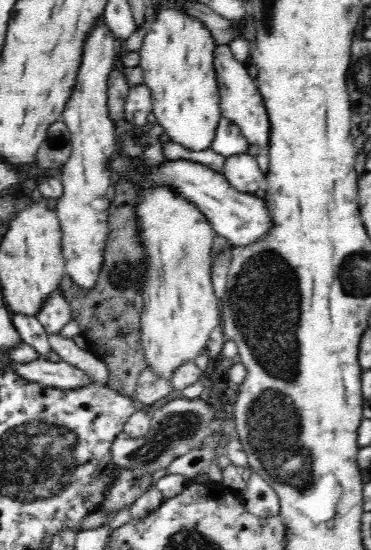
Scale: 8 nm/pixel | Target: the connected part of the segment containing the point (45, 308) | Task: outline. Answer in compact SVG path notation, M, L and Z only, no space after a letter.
M60 287L47 295L47 299L41 303L35 317L43 324L43 328L49 331L49 334L59 334L67 323L74 320L72 305Z

